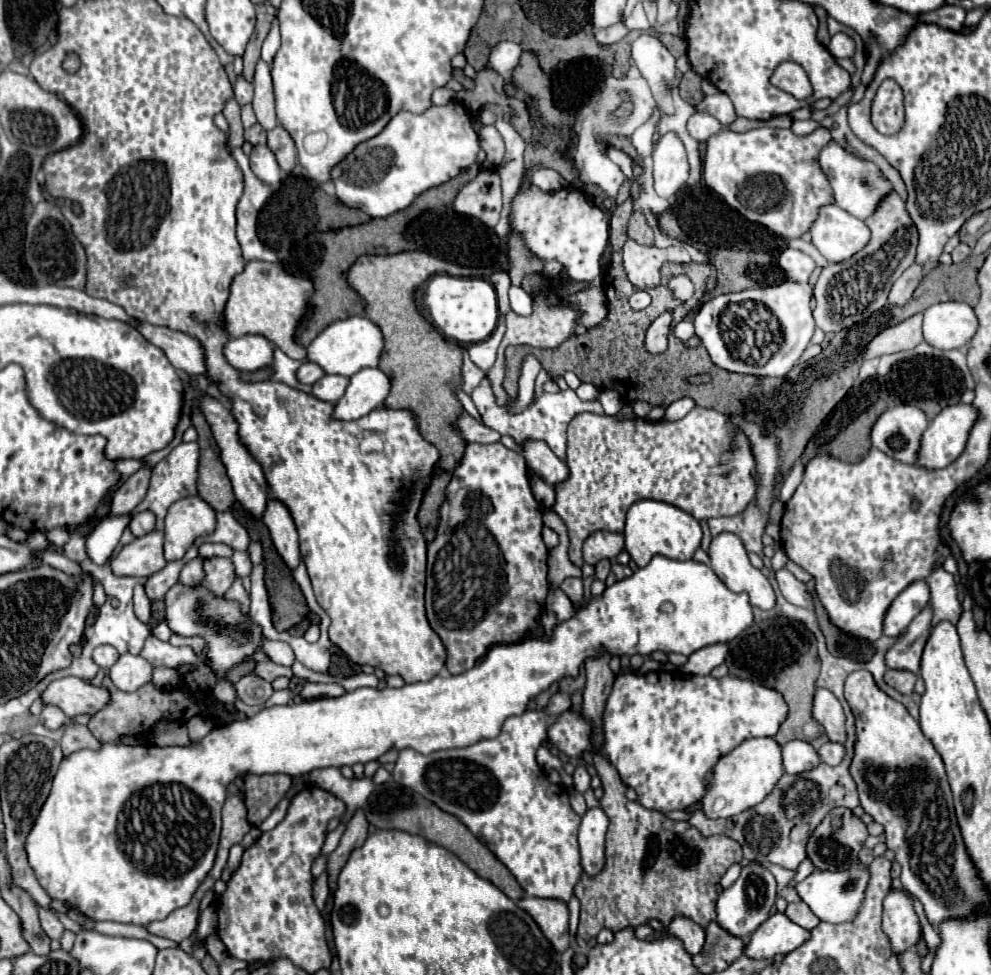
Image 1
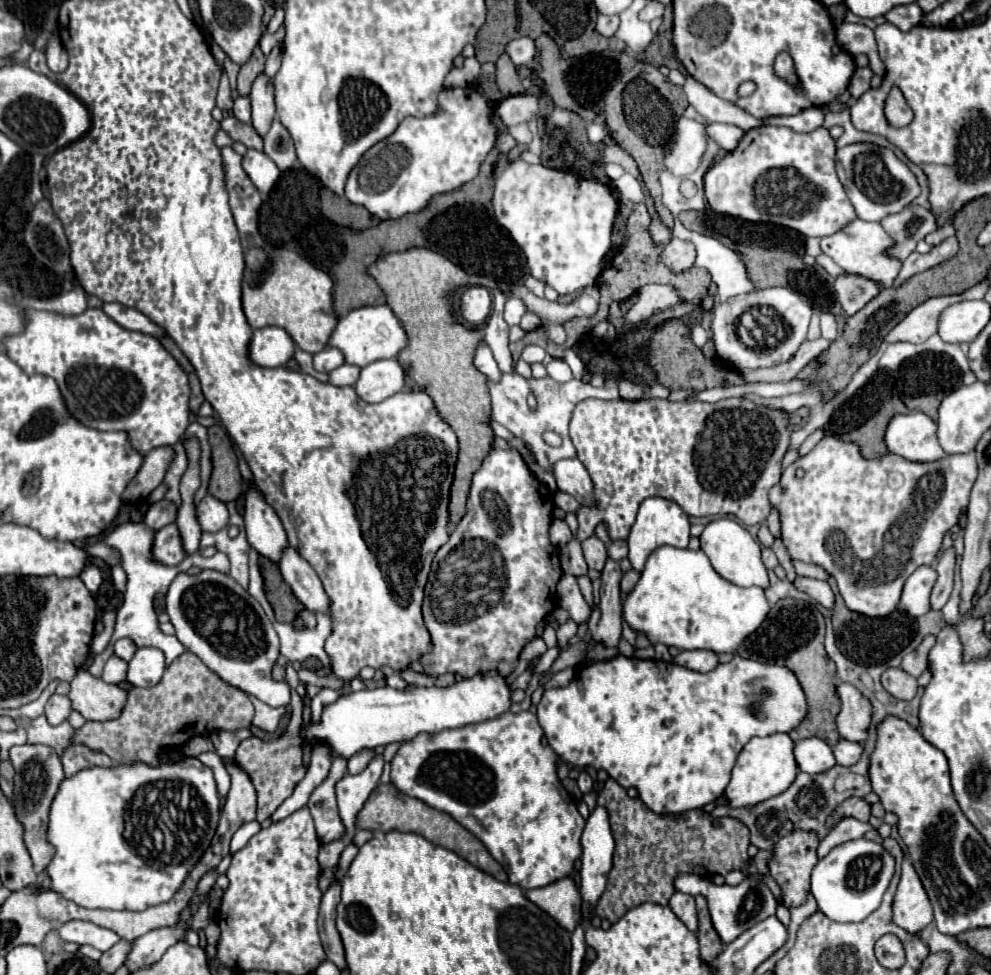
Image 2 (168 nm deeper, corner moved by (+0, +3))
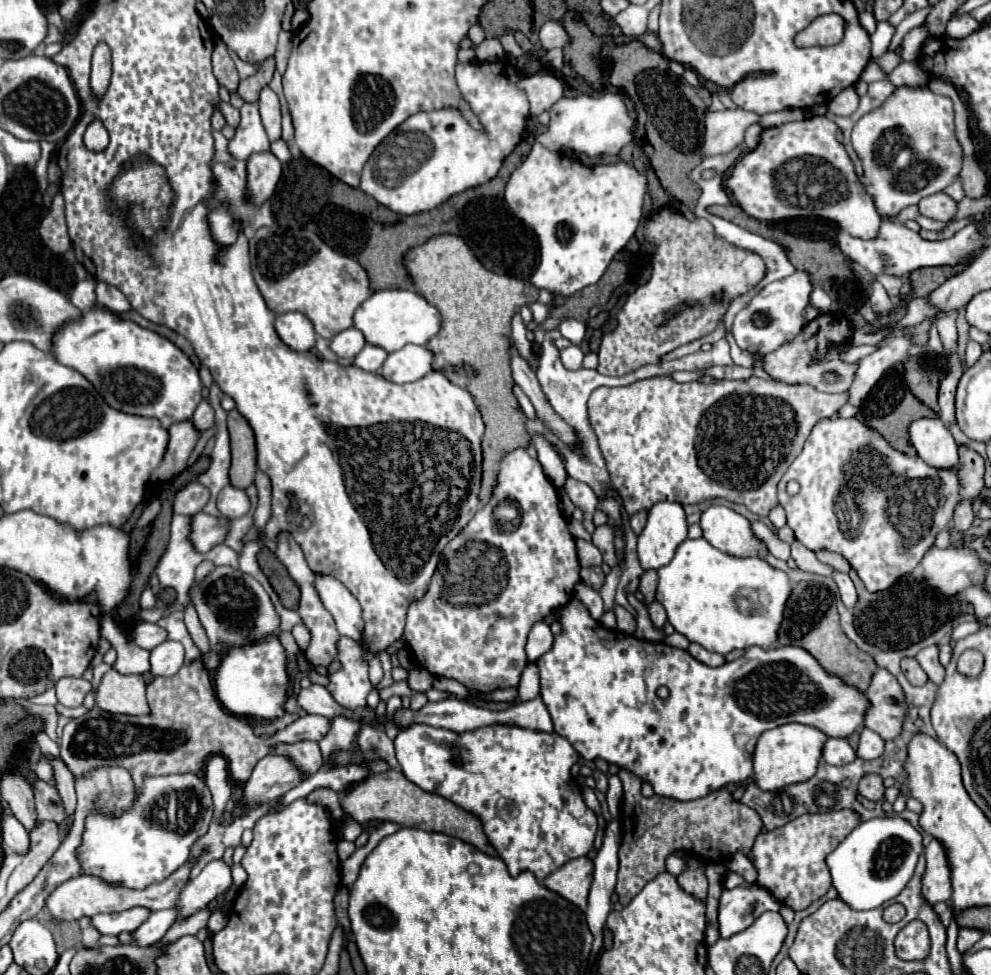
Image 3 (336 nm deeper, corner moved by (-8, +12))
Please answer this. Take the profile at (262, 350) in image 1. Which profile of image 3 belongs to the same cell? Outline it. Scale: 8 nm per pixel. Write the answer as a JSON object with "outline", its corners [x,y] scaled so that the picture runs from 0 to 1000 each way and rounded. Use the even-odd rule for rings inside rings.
{"outline":[[[290,320],[280,324],[277,338],[282,347],[296,359],[314,359],[318,355],[318,336],[314,328],[304,320]]]}

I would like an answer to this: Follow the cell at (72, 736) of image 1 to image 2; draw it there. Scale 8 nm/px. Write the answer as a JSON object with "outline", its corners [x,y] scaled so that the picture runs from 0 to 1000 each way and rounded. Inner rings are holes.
{"outline":[[[70,762],[62,774],[64,791],[66,795],[76,795],[76,791],[82,791],[84,787],[112,787],[114,781],[100,768],[92,768],[84,762]]]}

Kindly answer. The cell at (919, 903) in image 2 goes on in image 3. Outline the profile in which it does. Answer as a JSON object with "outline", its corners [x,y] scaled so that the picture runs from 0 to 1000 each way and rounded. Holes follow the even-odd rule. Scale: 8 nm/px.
{"outline":[[[941,859],[933,870],[935,892],[931,896],[931,919],[939,925],[958,925],[960,923],[960,890],[956,884],[954,868]]]}

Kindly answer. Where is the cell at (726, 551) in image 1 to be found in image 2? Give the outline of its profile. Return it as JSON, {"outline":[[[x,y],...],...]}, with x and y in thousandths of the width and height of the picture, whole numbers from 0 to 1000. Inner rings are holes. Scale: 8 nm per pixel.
{"outline":[[[724,532],[711,541],[711,545],[707,547],[705,553],[707,553],[707,565],[715,571],[719,584],[730,594],[734,594],[746,602],[760,602],[760,600],[768,602],[768,604],[776,602],[774,584],[768,577],[768,563],[750,538],[746,538],[744,534],[738,534],[738,532]]]}

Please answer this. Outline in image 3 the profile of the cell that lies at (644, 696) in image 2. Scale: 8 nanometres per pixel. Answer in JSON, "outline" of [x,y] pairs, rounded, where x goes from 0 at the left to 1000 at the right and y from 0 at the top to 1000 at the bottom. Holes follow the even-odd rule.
{"outline":[[[578,613],[576,617],[572,617],[572,622],[568,622],[564,626],[564,638],[566,638],[566,650],[560,652],[558,663],[554,669],[550,669],[540,681],[544,685],[546,691],[546,704],[548,704],[548,722],[552,724],[560,751],[566,753],[568,757],[572,757],[576,761],[576,765],[590,777],[590,779],[600,779],[600,777],[608,777],[615,784],[623,784],[631,790],[637,790],[639,794],[643,794],[649,802],[655,802],[661,810],[661,814],[665,816],[673,816],[673,818],[681,818],[681,821],[703,821],[709,818],[734,804],[746,804],[752,802],[758,794],[760,794],[760,771],[762,771],[762,763],[764,757],[778,747],[796,743],[796,741],[806,741],[806,743],[814,743],[814,745],[822,745],[828,751],[832,751],[835,755],[841,757],[855,757],[861,751],[865,751],[871,745],[873,738],[873,730],[879,724],[879,720],[873,716],[873,712],[857,702],[853,702],[847,693],[835,689],[814,667],[806,665],[806,663],[782,663],[778,667],[770,667],[770,665],[754,665],[752,671],[746,677],[740,679],[732,679],[730,683],[717,685],[711,683],[709,679],[701,677],[693,667],[685,667],[679,665],[671,658],[653,658],[653,656],[645,656],[637,650],[629,650],[625,646],[615,646],[608,644],[596,630],[594,626],[588,622],[586,615]],[[665,704],[673,704],[675,706],[675,716],[667,718],[663,714],[663,706]]]}

